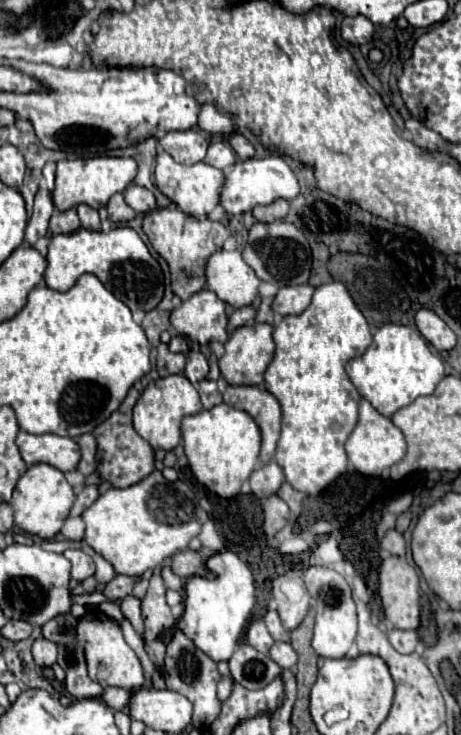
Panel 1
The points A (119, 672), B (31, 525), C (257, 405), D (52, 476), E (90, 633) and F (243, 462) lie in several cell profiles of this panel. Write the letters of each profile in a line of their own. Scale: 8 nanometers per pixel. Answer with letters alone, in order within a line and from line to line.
A E
B D
C
F

